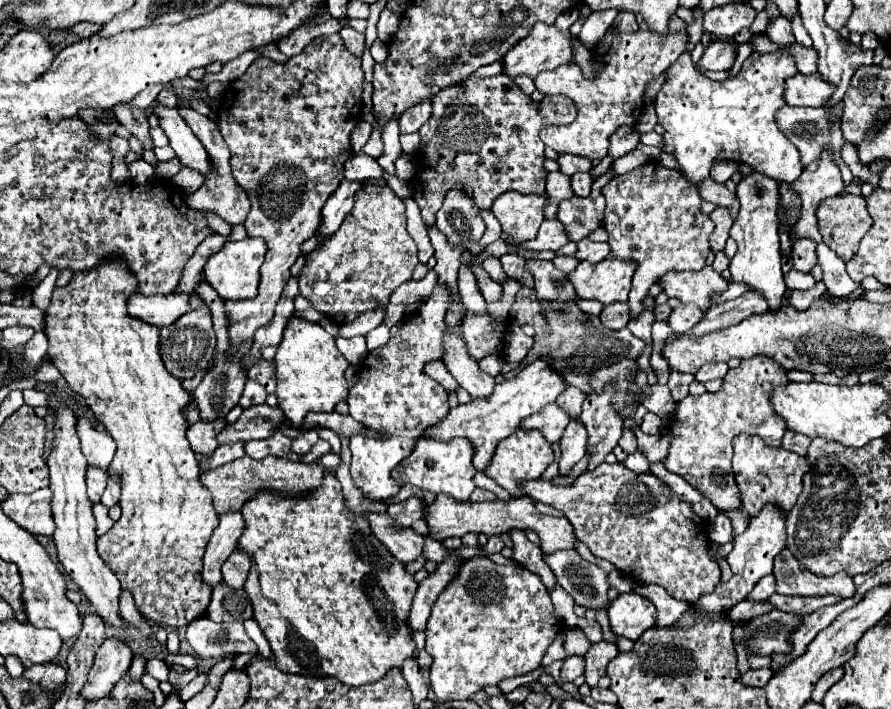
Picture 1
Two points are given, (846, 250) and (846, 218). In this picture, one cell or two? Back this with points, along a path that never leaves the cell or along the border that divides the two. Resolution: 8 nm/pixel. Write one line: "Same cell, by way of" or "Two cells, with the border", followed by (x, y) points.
Same cell, by way of (852, 234)

